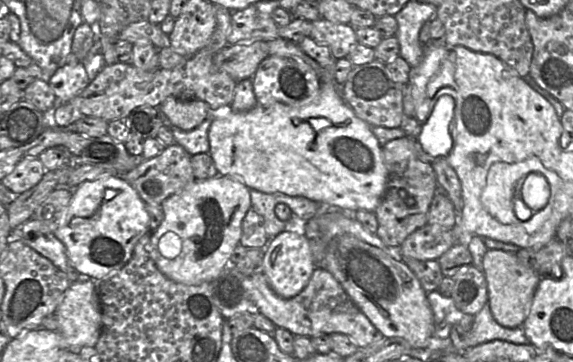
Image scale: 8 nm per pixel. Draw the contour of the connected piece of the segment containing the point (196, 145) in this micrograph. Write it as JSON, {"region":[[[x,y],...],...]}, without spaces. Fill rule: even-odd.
{"region":[[[209,109],[205,120],[191,131],[183,131],[171,124],[168,118],[159,110],[163,125],[173,134],[177,144],[182,146],[191,156],[199,153],[209,153],[208,131],[213,122],[212,109]]]}

